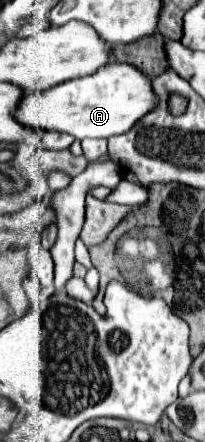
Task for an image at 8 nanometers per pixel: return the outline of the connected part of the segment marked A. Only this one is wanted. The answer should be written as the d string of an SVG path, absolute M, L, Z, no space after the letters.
M108 63L90 77L70 79L46 91L36 91L22 99L16 119L24 125L42 131L60 131L76 139L112 137L130 131L142 115L148 115L158 105L158 95L152 89L152 79L126 63Z

